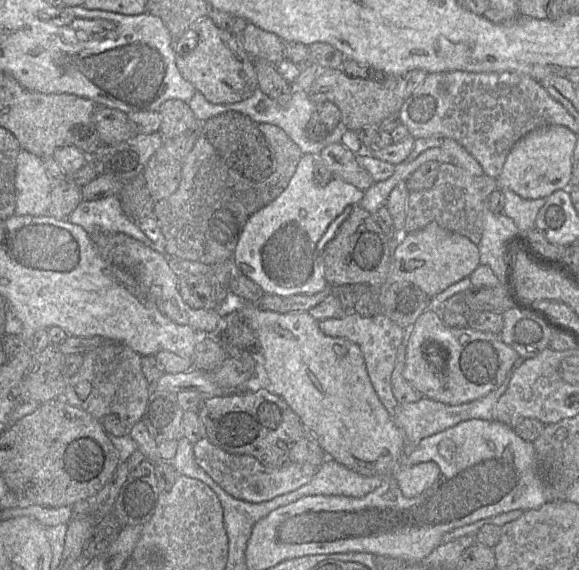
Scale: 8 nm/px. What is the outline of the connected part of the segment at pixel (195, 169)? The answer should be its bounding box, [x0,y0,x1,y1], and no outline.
[152,123,303,265]

